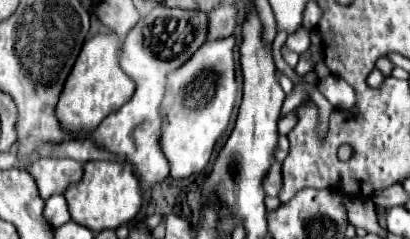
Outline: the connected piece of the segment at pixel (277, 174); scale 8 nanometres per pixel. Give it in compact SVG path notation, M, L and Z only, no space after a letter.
M275 162L271 166L271 176L267 176L267 196L273 196L277 198L279 192L281 192L281 186L283 186L283 174L281 174L281 162Z

